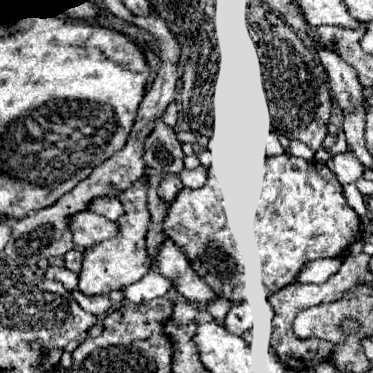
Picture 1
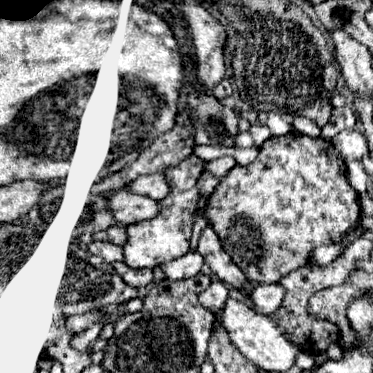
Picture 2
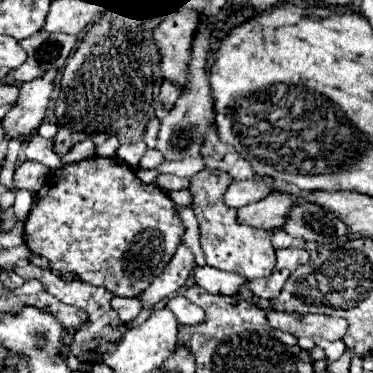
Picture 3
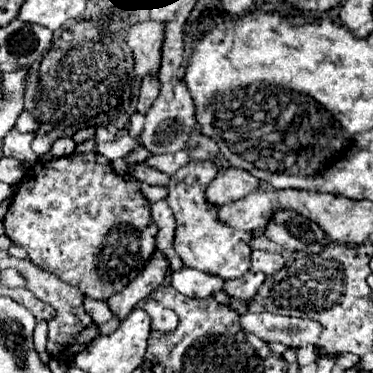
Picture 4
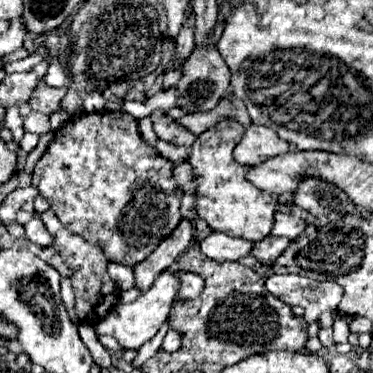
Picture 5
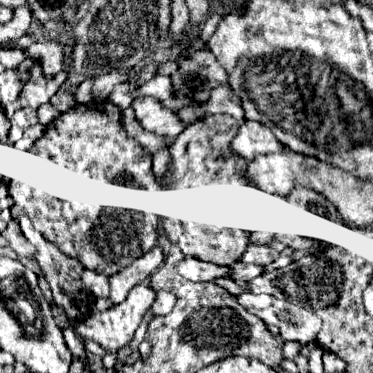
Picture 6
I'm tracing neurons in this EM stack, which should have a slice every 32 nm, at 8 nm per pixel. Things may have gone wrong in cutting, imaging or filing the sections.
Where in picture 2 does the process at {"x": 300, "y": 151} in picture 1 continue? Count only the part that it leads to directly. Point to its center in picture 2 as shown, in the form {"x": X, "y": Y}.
{"x": 299, "y": 125}

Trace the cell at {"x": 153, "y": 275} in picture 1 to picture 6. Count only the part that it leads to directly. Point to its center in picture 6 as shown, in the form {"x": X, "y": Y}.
{"x": 195, "y": 270}

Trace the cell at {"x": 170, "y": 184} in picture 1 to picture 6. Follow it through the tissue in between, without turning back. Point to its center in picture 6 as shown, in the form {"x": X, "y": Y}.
{"x": 157, "y": 119}

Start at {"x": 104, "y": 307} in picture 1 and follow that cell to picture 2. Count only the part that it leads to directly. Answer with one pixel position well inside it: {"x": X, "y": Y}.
{"x": 136, "y": 278}

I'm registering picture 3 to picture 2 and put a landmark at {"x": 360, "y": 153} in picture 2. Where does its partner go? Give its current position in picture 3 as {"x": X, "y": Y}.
{"x": 19, "y": 185}

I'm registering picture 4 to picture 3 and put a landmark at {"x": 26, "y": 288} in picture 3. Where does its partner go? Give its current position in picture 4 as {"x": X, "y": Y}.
{"x": 1, "y": 281}

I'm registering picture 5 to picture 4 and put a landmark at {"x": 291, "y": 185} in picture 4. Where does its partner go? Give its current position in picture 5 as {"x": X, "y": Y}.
{"x": 318, "y": 148}

